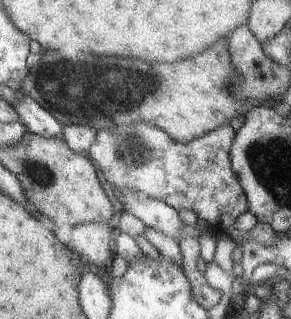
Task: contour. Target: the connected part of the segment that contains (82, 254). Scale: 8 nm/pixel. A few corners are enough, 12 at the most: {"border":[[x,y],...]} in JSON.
{"border":[[83,223],[71,230],[67,248],[85,264],[109,258],[113,228]]}

